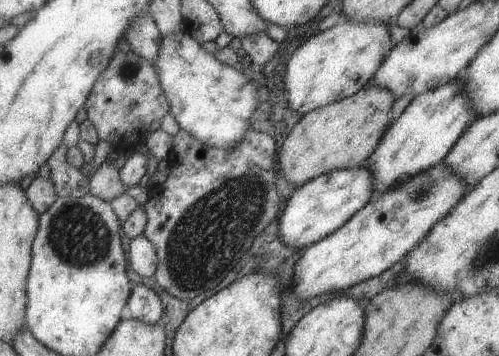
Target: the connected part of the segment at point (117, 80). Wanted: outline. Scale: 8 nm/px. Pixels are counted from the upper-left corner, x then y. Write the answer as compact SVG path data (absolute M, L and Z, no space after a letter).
M117 49L108 66L96 78L83 108L87 120L96 129L98 140L108 143L113 154L136 150L150 134L150 124L170 112L170 104L162 92L153 64L132 51L119 52Z

